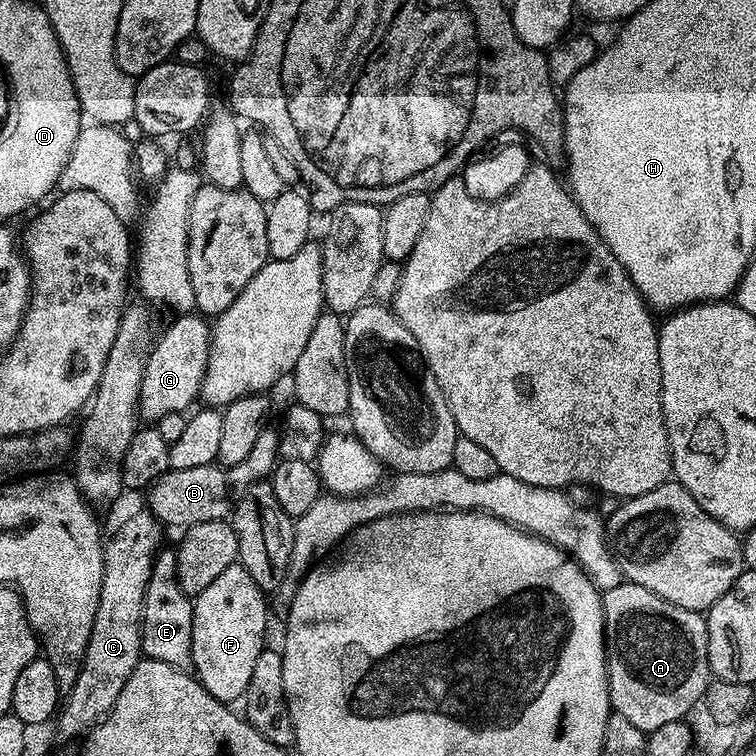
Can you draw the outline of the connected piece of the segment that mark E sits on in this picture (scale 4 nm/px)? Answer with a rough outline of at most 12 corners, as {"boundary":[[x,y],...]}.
{"boundary":[[157,551],[144,594],[140,650],[192,666],[193,601],[175,551]]}

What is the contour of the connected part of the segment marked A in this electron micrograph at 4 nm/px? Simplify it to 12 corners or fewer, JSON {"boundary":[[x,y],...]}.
{"boundary":[[603,593],[608,703],[649,733],[710,683],[708,622]]}

